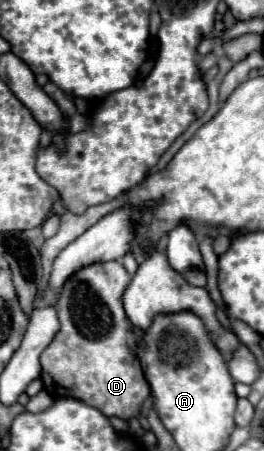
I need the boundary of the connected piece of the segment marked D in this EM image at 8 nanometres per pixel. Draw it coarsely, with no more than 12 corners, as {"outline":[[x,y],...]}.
{"outline":[[118,260],[80,268],[40,356],[52,398],[126,422],[150,396]]}

